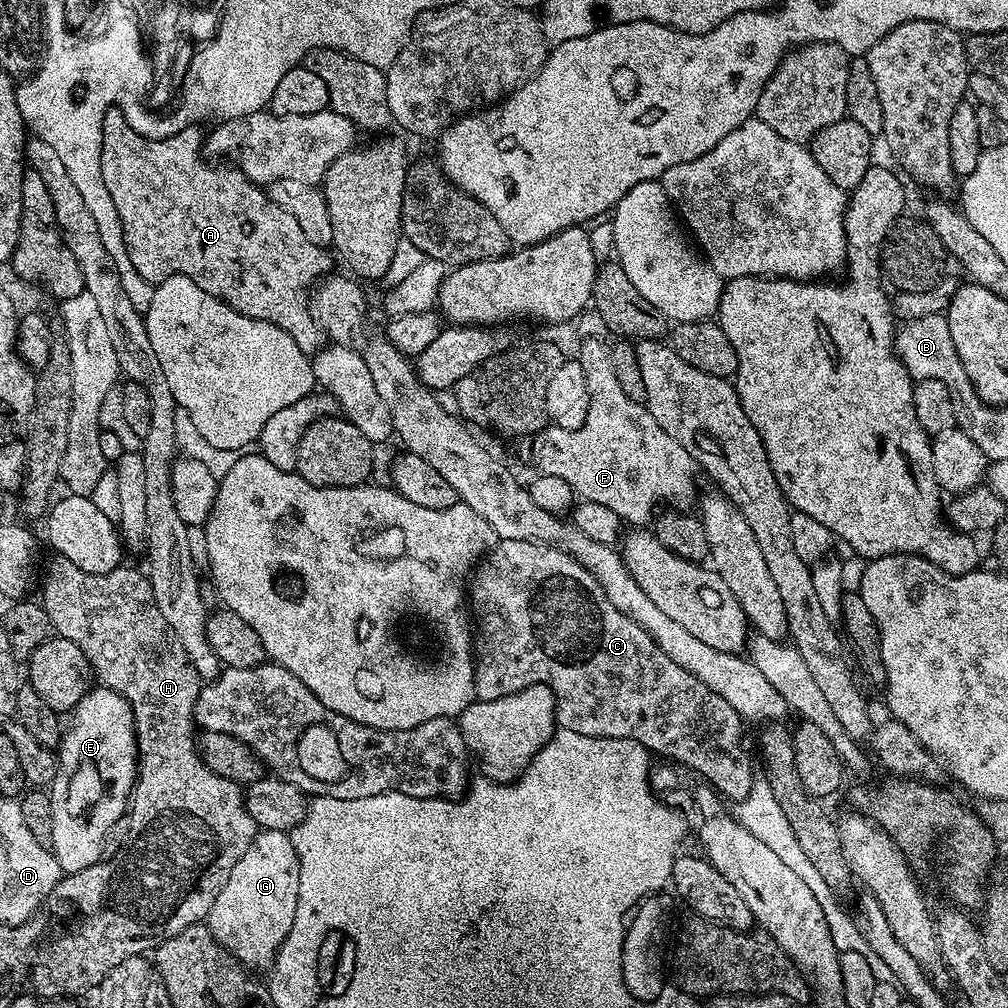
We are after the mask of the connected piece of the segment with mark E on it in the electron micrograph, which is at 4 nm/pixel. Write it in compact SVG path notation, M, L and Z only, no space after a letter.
M94 686L78 702L78 706L73 708L70 713L72 725L67 725L66 731L61 735L60 747L58 749L58 759L56 762L56 776L53 777L50 785L50 795L52 798L52 809L54 810L54 834L52 835L51 851L56 854L56 861L61 873L81 872L90 866L100 863L104 856L104 839L106 834L112 831L114 822L118 822L120 816L125 815L126 809L130 804L130 797L133 788L136 786L138 775L138 749L136 747L136 724L132 720L132 708L128 705L128 700L122 698L114 690L103 686Z

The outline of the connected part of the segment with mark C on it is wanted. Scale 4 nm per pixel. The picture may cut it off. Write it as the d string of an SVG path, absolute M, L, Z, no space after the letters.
M497 539L495 546L481 559L478 571L470 580L470 612L474 617L474 663L476 665L476 699L493 700L494 698L506 698L506 694L514 694L526 686L535 684L545 684L554 695L556 695L556 723L560 728L574 730L574 734L586 734L587 736L605 736L606 738L626 738L636 740L643 748L647 748L649 753L660 756L669 756L672 760L677 760L680 764L685 764L688 768L693 768L700 776L705 776L707 783L721 797L731 798L733 801L740 801L740 792L744 788L752 788L748 782L748 770L754 766L754 760L748 757L748 752L744 749L744 728L745 725L740 719L740 715L726 702L726 698L721 698L710 690L703 682L698 682L690 670L684 670L678 666L671 658L666 658L638 622L634 622L626 614L619 612L606 598L602 586L568 552L563 552L552 544L539 544L538 542L518 542L517 540Z

